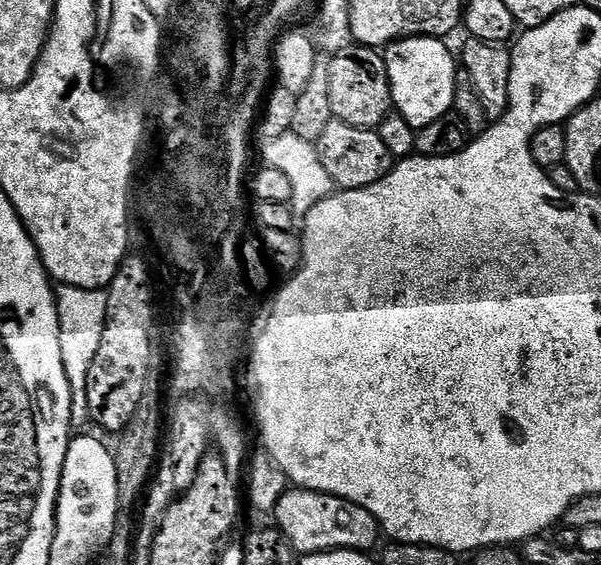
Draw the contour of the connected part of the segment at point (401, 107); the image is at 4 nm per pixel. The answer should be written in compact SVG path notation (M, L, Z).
M401 38L386 47L383 63L387 65L387 75L391 85L391 101L394 109L416 131L441 120L452 113L455 105L457 58L451 55L446 41L437 38Z

